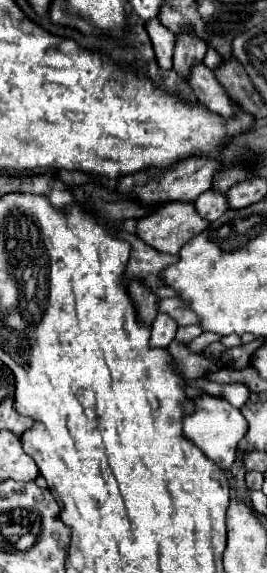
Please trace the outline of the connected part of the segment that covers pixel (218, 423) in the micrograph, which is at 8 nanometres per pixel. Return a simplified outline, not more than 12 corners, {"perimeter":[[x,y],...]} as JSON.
{"perimeter":[[201,393],[183,433],[227,469],[248,423],[222,397]]}

